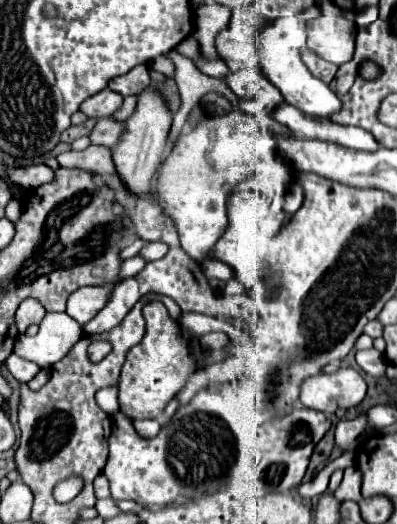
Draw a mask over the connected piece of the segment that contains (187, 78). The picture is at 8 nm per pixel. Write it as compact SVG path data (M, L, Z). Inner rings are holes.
M172 50L172 52L168 52L168 58L170 58L172 64L174 64L174 80L176 80L176 84L178 84L180 96L182 96L182 106L180 106L180 110L174 114L174 124L172 124L172 132L170 132L170 138L176 138L176 136L182 132L182 128L184 128L184 124L186 124L192 108L200 102L200 98L202 98L204 94L208 94L210 90L214 90L214 92L224 94L224 96L232 102L232 94L234 94L234 92L226 86L224 80L208 78L206 74L202 74L202 72L192 64L192 60L186 58L184 54Z

